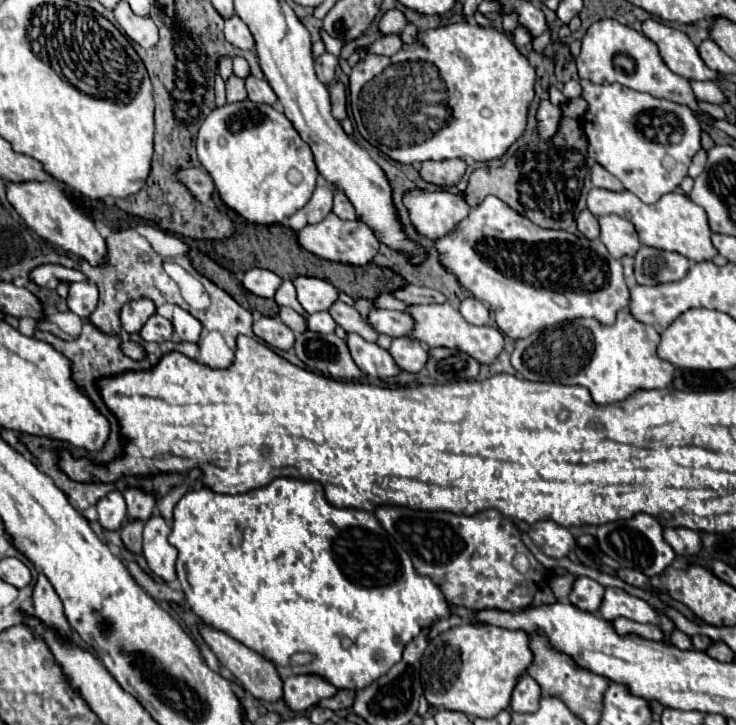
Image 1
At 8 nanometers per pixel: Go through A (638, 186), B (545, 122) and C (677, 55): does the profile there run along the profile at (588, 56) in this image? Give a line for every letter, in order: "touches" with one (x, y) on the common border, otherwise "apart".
A: touches (640, 91)
B: apart
C: touches (662, 58)

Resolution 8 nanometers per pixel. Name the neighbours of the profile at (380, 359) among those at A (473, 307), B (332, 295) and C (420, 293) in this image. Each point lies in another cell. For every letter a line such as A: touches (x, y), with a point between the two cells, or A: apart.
A: apart
B: apart
C: apart

